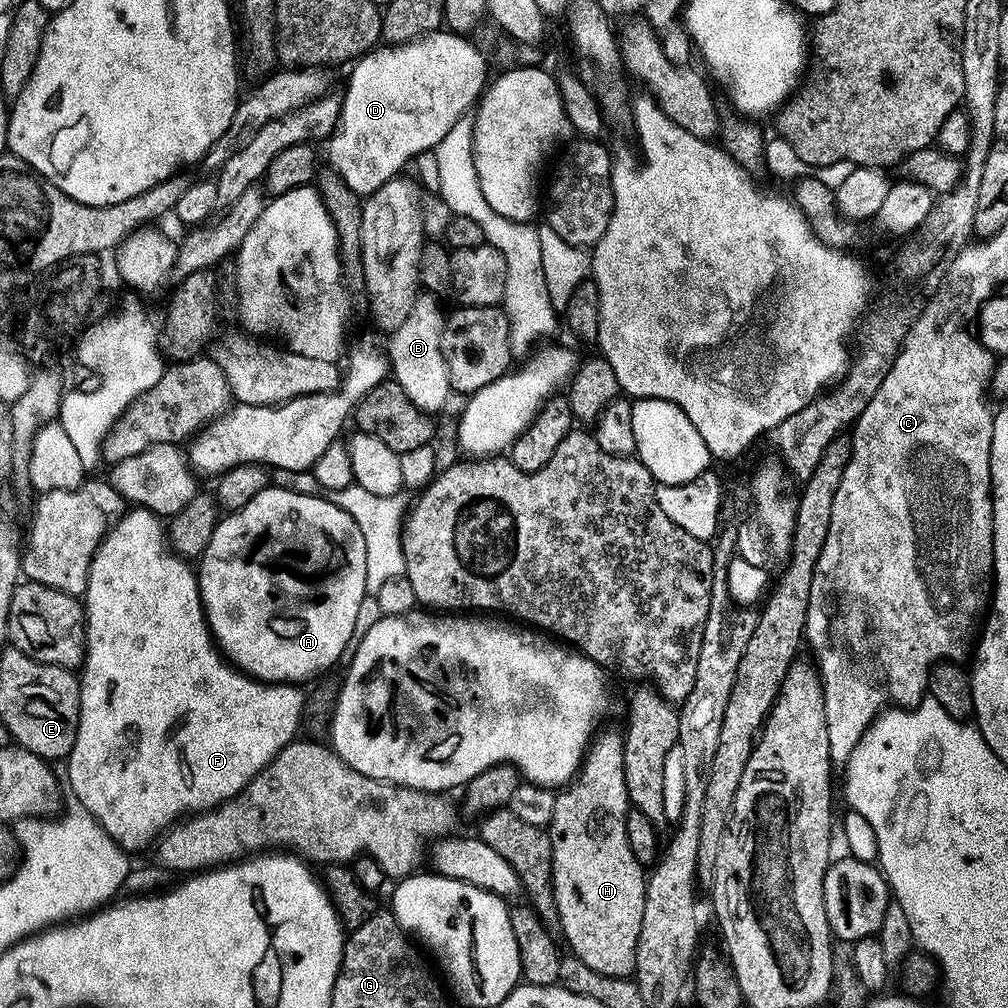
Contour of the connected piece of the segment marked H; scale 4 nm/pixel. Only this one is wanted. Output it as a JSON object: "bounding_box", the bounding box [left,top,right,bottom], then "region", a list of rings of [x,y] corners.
{"bounding_box":[546,731,646,977],"region":[[[619,731],[604,732],[600,737],[598,736],[591,741],[581,763],[580,771],[576,773],[571,783],[556,796],[552,823],[546,828],[546,838],[552,843],[552,889],[554,890],[554,902],[558,910],[558,918],[560,919],[559,931],[564,932],[565,941],[563,940],[563,943],[566,948],[566,943],[568,943],[567,951],[582,962],[586,962],[586,966],[590,966],[590,970],[598,970],[598,974],[631,977],[636,970],[635,950],[638,946],[639,932],[642,930],[646,868],[645,865],[638,862],[638,858],[634,858],[634,853],[630,850],[630,842],[626,842],[626,814],[630,805],[626,782],[624,781],[624,741]]]}

